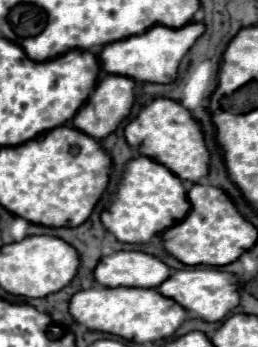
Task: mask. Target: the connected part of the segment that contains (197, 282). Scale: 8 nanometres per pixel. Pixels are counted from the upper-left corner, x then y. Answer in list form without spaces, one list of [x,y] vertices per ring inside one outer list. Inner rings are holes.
[[[192,268],[192,270],[174,270],[172,276],[158,286],[158,292],[174,298],[182,304],[192,316],[198,316],[206,322],[218,322],[226,318],[236,304],[240,304],[240,284],[238,276],[232,272],[222,272],[216,268]]]

